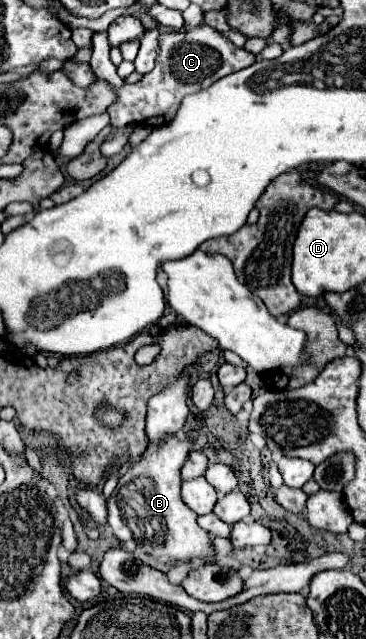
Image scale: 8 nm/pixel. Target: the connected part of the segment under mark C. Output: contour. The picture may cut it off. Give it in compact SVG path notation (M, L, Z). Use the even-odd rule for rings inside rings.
M204 23L186 31L160 33L158 45L160 53L156 57L154 69L148 75L144 75L138 83L122 85L120 89L116 89L116 101L108 107L112 127L124 127L130 123L144 123L148 127L154 127L154 117L170 121L180 101L188 93L202 91L218 79L240 71L256 61L256 57L250 51L236 47L222 33L214 31L212 27L206 27Z

